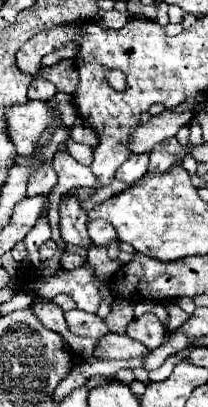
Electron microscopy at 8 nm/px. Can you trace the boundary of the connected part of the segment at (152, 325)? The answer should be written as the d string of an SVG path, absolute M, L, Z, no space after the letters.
M144 314L140 318L134 318L130 324L128 324L128 330L126 334L138 342L142 342L144 346L148 346L150 350L156 350L162 340L164 340L164 334L166 328L162 330L162 322L154 316L154 314Z

